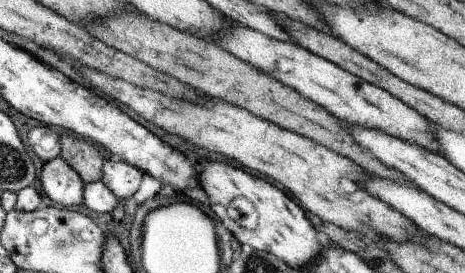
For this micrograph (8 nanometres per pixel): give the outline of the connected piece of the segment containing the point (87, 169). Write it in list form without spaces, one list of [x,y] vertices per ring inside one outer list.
[[[60,136],[61,154],[81,176],[85,183],[93,183],[103,178],[103,163],[106,161],[100,150],[90,140],[68,136]]]

